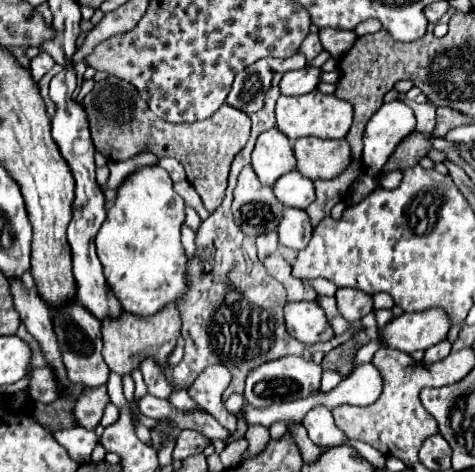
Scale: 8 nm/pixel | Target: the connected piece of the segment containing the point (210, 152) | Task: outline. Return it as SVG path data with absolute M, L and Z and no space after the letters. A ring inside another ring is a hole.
M114 76L96 82L94 90L84 98L82 106L88 114L94 146L104 158L128 160L140 152L178 158L184 164L188 182L200 194L206 210L214 212L222 204L230 164L234 156L246 146L250 136L250 118L244 112L224 104L208 120L192 124L168 124L148 110L146 102L142 102L132 84L126 84L124 80Z

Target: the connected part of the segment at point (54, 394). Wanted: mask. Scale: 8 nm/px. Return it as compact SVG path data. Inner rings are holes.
M44 366L44 368L30 368L28 370L28 378L30 378L28 394L30 394L32 400L50 404L50 402L54 402L60 396L56 378L54 378L54 374L52 374L52 370L48 366Z

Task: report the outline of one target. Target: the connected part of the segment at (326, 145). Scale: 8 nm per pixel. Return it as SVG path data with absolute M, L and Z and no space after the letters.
M298 138L294 142L298 160L296 170L310 178L336 178L350 164L350 146L346 140Z

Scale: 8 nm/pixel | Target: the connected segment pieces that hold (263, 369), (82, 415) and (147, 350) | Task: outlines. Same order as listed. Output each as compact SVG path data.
M284 356L280 360L272 360L272 362L262 364L260 368L254 368L246 376L244 398L252 406L272 406L272 404L290 402L296 398L306 398L306 396L318 392L320 376L322 376L322 368L318 364L312 364L298 356Z
M106 386L100 388L88 388L74 406L74 420L78 426L86 428L86 430L94 430L100 424L102 412L106 408L106 404L110 402Z
M174 304L164 308L154 316L132 316L122 312L120 320L104 320L102 322L102 336L104 336L104 360L108 368L120 376L132 374L140 368L142 360L152 358L162 368L168 364L168 356L178 344L180 338L180 312Z

